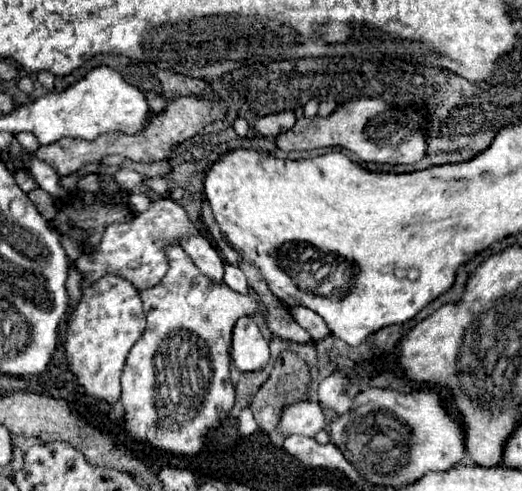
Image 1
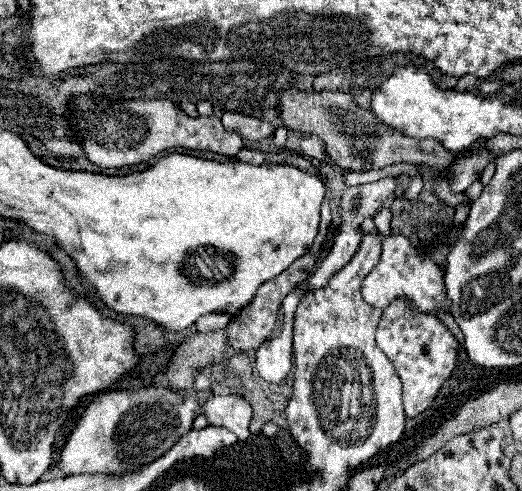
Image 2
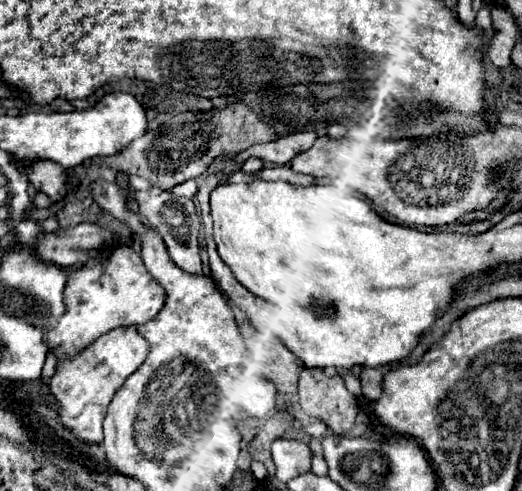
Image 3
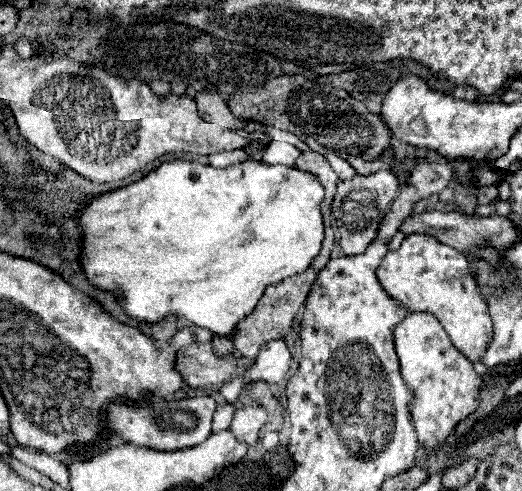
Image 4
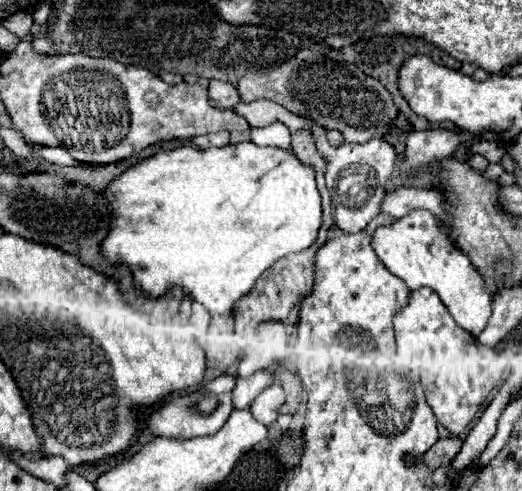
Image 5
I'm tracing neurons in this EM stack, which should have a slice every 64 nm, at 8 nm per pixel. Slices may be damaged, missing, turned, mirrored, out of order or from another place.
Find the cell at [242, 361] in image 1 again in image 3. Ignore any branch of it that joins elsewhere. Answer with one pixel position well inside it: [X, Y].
[253, 393]

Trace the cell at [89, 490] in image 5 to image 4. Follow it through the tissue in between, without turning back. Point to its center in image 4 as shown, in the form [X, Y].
[44, 464]

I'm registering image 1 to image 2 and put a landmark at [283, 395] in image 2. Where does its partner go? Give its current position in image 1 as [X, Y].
[243, 387]

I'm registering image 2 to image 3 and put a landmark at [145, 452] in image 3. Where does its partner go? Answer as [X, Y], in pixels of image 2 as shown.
[368, 437]

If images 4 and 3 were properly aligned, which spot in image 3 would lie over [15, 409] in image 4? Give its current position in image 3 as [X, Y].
[507, 470]

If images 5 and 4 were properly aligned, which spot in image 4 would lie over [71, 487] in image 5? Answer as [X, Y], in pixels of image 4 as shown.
[54, 477]

